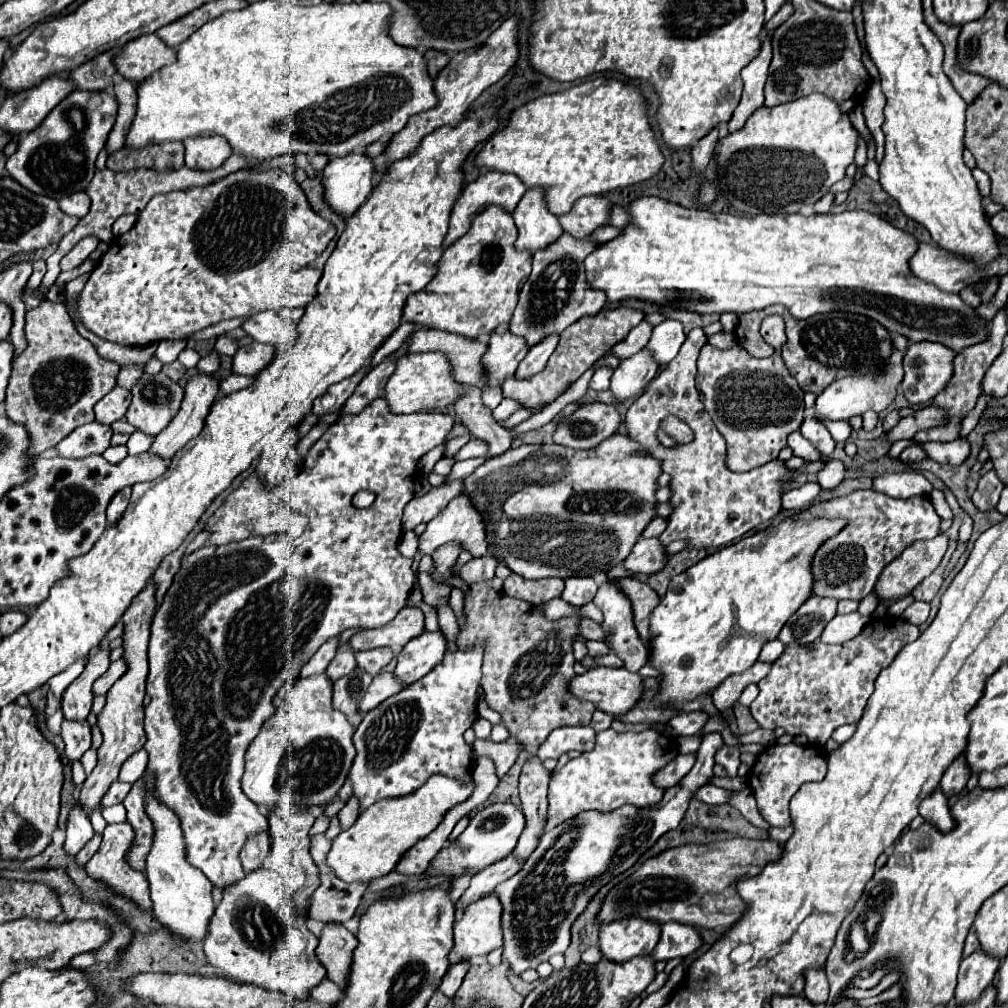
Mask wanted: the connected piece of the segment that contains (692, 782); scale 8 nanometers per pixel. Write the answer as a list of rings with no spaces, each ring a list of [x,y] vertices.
[[[719,732],[701,736],[697,762],[691,772],[677,786],[667,788],[661,802],[651,808],[625,804],[615,812],[581,812],[543,834],[539,848],[529,856],[525,866],[495,890],[503,906],[503,960],[509,962],[509,970],[515,976],[523,974],[523,970],[537,968],[553,954],[565,952],[571,922],[585,910],[597,890],[611,876],[631,868],[659,836],[679,826],[693,792],[713,776],[715,754],[721,746],[725,742]]]

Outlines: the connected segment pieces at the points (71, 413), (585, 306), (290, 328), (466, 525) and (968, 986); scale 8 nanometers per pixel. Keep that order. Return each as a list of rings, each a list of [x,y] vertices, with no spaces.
[[[43,300],[35,310],[29,310],[25,334],[29,346],[13,362],[5,404],[7,416],[25,426],[31,440],[29,456],[37,458],[43,450],[59,444],[77,426],[95,420],[93,406],[115,388],[119,366],[103,360],[95,346],[79,336],[65,304]]]
[[[563,234],[547,250],[533,254],[533,272],[521,286],[519,302],[509,322],[509,330],[515,336],[523,336],[527,340],[527,346],[539,344],[539,340],[543,340],[543,336],[549,336],[551,332],[561,334],[579,318],[595,316],[605,306],[605,294],[599,290],[595,292],[585,284],[583,260],[595,246],[597,242],[591,238],[577,240],[569,234]]]
[[[271,310],[249,316],[241,324],[241,330],[255,342],[271,346],[289,346],[297,338],[295,324],[283,320],[277,312]]]
[[[457,496],[449,506],[437,514],[419,536],[419,552],[433,554],[435,548],[459,542],[459,546],[473,554],[473,558],[487,556],[487,542],[483,530],[483,518],[473,508],[469,496]]]
[[[973,952],[971,956],[963,958],[959,968],[959,982],[951,1006],[965,1006],[977,1002],[979,996],[985,992],[985,988],[993,984],[999,964],[1001,960],[993,960],[983,952]]]

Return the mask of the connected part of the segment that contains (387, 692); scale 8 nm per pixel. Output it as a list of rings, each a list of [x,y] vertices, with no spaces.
[[[379,672],[375,678],[373,678],[373,682],[371,682],[371,686],[369,686],[369,690],[365,692],[365,696],[363,696],[363,700],[359,702],[359,710],[361,712],[369,712],[369,710],[373,710],[377,704],[381,704],[383,700],[387,700],[389,696],[393,696],[393,694],[397,694],[397,692],[401,692],[403,690],[403,686],[399,686],[399,680],[395,680],[395,676],[391,674],[391,672]]]

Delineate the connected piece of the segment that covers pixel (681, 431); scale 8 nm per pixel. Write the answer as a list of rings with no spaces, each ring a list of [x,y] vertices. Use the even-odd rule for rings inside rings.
[[[668,416],[660,423],[660,428],[681,444],[689,443],[694,439],[693,431],[685,422],[676,416]]]

